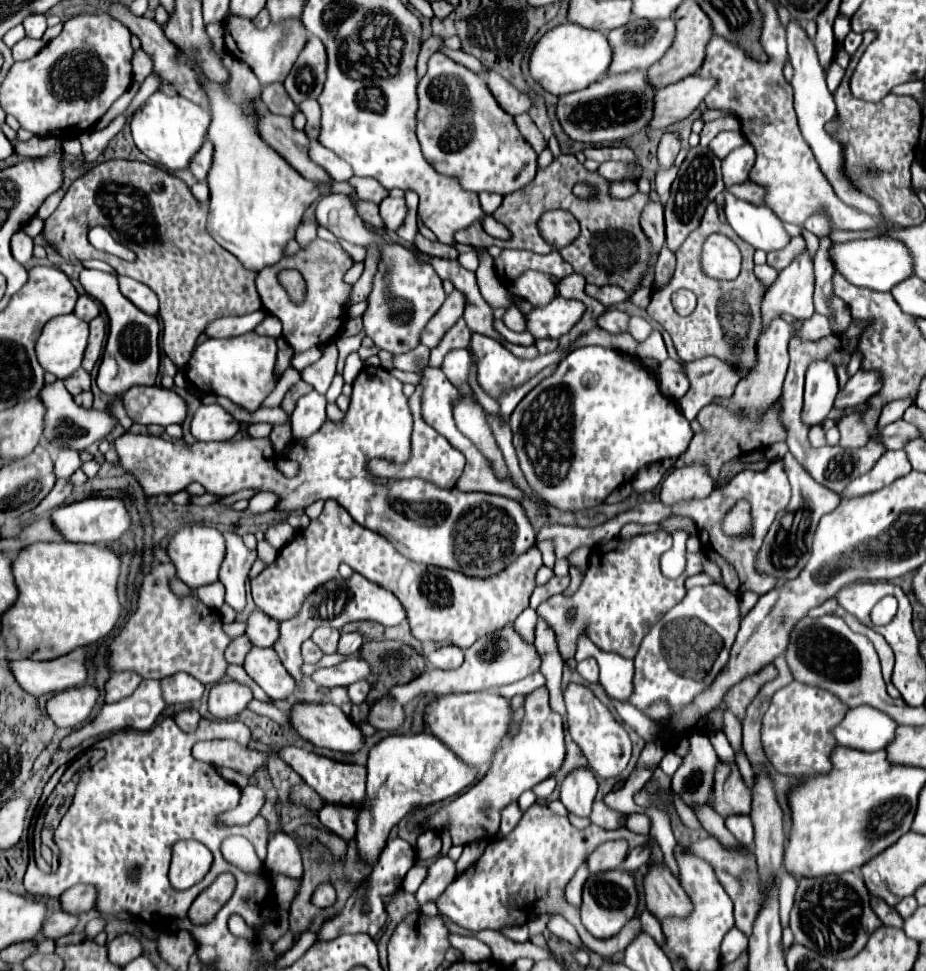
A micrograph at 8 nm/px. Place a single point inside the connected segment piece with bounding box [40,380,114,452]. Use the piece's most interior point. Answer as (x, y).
(67, 426)

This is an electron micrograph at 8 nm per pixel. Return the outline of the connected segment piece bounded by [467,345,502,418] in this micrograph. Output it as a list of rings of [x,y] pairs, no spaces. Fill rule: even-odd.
[[[468,345],[467,350],[470,352],[472,358],[472,366],[469,371],[470,374],[469,374],[469,382],[468,382],[470,387],[473,389],[474,393],[476,394],[478,401],[482,405],[483,409],[486,412],[488,412],[488,414],[492,414],[492,416],[498,416],[498,418],[502,418],[502,415],[500,414],[500,407],[498,402],[496,402],[495,399],[489,396],[477,382],[476,361],[470,345]]]

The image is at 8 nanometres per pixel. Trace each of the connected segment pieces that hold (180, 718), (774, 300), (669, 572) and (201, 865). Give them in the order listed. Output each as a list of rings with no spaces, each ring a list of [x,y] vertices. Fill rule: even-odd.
[[[184,710],[180,714],[176,714],[176,724],[184,730],[184,732],[194,732],[198,728],[198,722],[200,722],[200,714],[196,710]]]
[[[808,248],[804,254],[796,258],[790,266],[786,266],[776,282],[768,288],[764,296],[764,330],[770,320],[780,314],[790,314],[798,320],[808,320],[814,314],[812,304],[814,294],[814,266]]]
[[[683,530],[673,532],[673,546],[660,559],[660,568],[666,577],[677,578],[686,566],[686,541],[688,534]]]
[[[196,840],[176,842],[170,863],[170,883],[176,890],[186,890],[200,882],[210,870],[212,854]]]

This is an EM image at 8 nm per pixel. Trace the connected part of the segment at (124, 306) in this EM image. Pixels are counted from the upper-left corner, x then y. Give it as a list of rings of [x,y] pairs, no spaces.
[[[82,270],[80,282],[84,290],[100,300],[110,318],[110,332],[108,342],[101,356],[102,363],[98,370],[96,384],[108,396],[120,396],[132,386],[152,386],[156,382],[158,364],[160,364],[160,350],[158,350],[158,320],[136,308],[120,290],[118,290],[118,276],[100,270]]]

